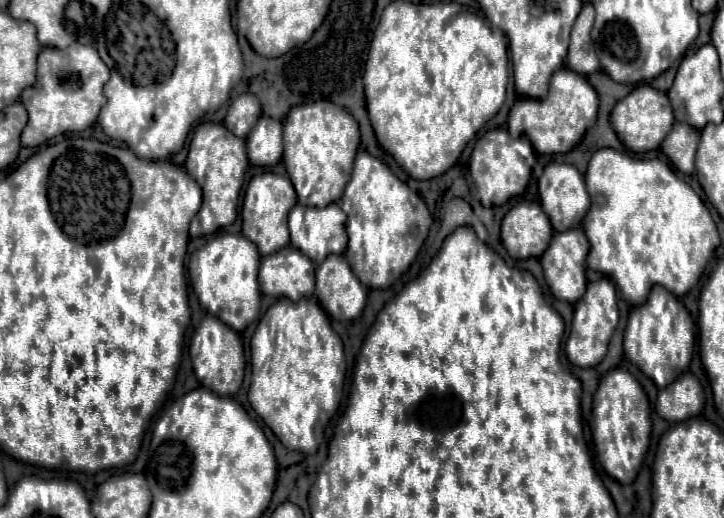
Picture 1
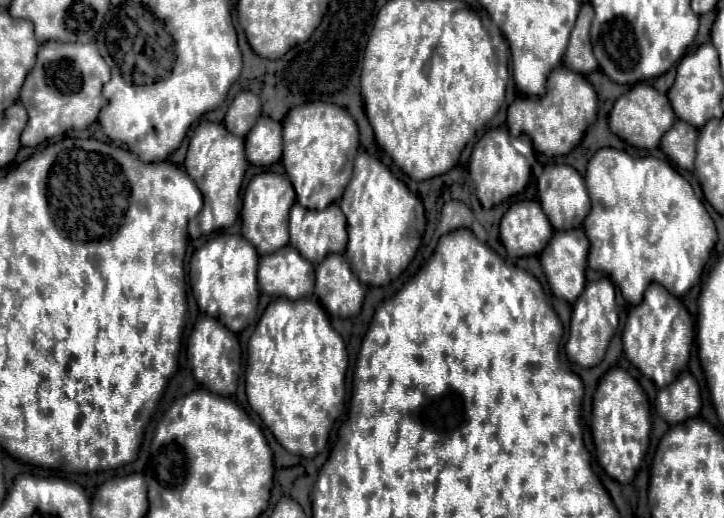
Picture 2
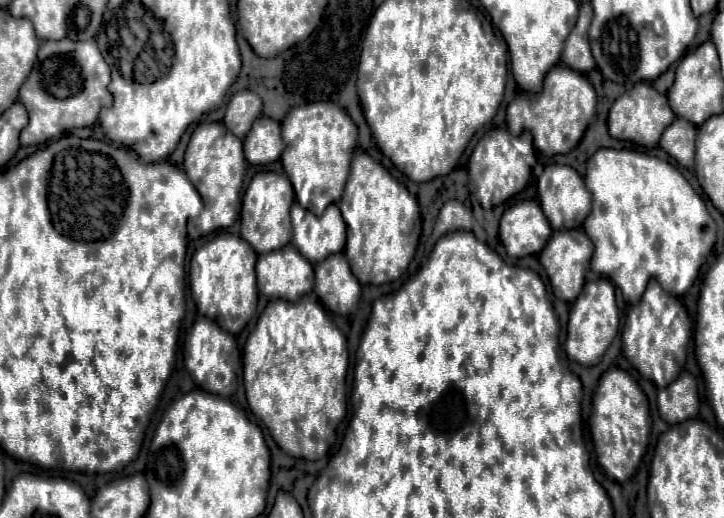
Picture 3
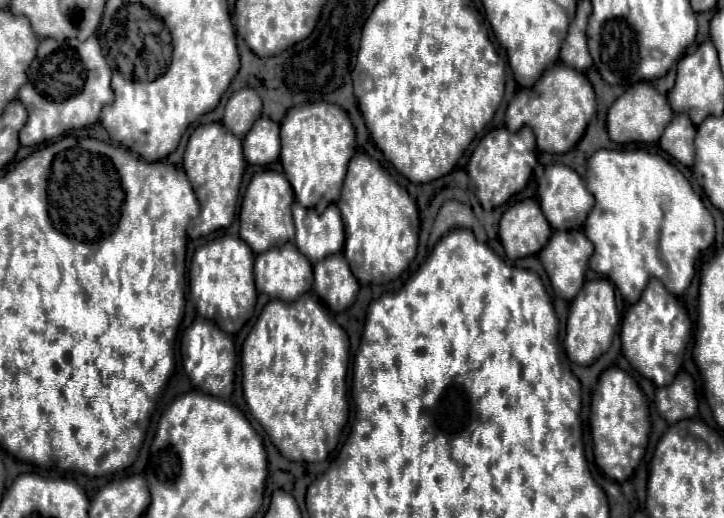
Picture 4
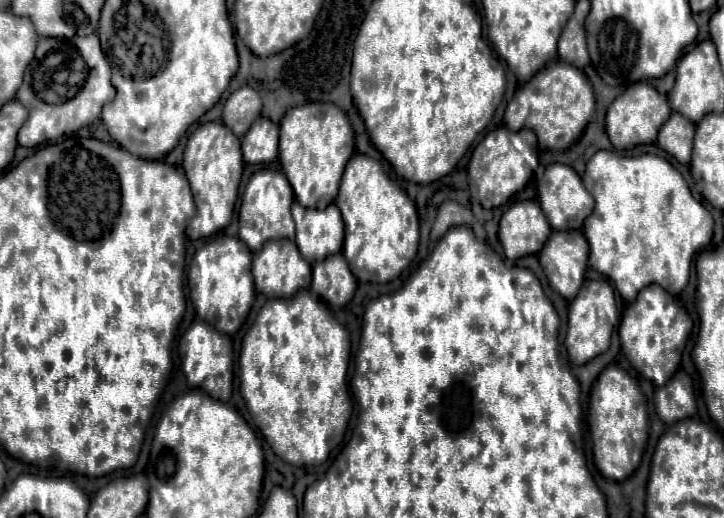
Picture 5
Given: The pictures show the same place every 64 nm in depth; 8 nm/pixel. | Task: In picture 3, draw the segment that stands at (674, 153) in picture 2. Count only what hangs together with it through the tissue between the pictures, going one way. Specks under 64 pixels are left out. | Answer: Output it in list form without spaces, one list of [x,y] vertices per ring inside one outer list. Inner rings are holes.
[[[676,118],[660,138],[660,148],[668,152],[680,166],[694,168],[694,138],[696,126],[684,118]]]

